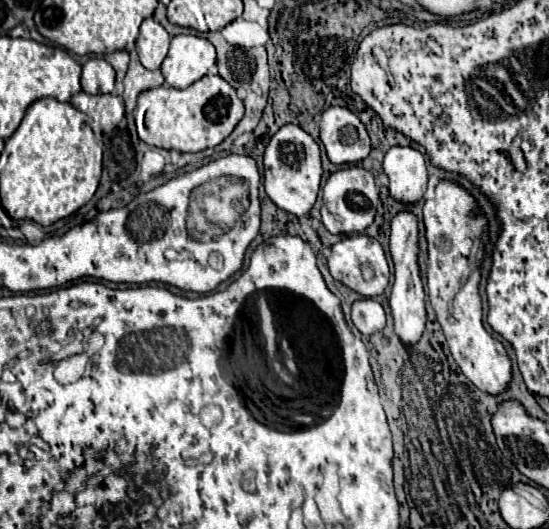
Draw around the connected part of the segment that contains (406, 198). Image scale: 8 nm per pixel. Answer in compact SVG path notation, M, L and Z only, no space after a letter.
M394 146L384 156L384 174L388 176L388 190L394 200L402 204L416 204L426 192L428 172L424 156L414 148Z

